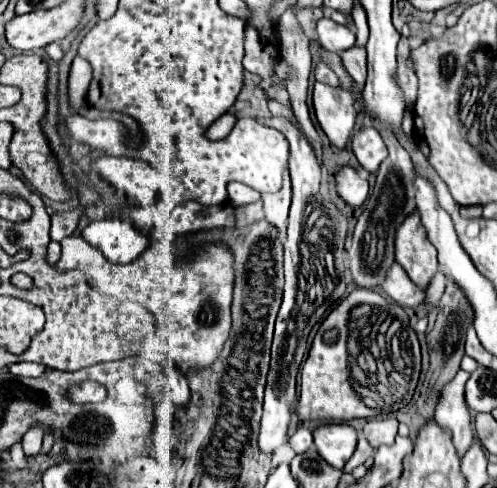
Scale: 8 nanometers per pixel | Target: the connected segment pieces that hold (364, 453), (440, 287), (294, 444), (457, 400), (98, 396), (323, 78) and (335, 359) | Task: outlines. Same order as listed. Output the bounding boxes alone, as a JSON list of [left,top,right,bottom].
[[345,432,373,472],[425,270,445,306],[289,426,313,454],[435,370,473,456],[67,382,107,404],[315,62,337,86],[295,296,377,422]]

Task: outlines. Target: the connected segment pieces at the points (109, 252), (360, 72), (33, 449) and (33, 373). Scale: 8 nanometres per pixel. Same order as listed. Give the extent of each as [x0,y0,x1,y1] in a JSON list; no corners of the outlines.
[[81,218,149,264],[341,48,367,88],[23,426,43,458],[9,362,45,378]]

